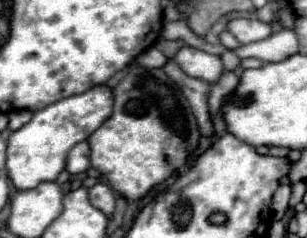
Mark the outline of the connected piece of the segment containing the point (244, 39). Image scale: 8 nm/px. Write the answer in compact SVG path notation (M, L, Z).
M236 17L228 21L228 31L242 43L254 43L254 41L262 41L266 37L272 35L272 27L270 23L260 23L258 19L244 19L244 17Z

